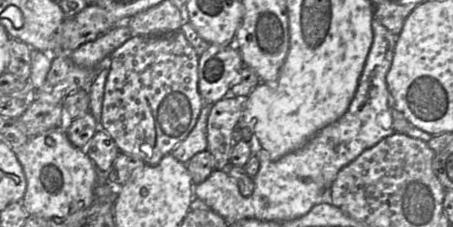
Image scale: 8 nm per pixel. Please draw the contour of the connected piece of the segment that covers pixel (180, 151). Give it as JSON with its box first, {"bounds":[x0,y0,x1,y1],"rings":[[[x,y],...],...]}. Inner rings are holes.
{"bounds":[171,104,211,164],"rings":[[[204,104],[189,135],[171,152],[178,161],[187,164],[199,152],[207,150],[207,122],[211,105]]]}

